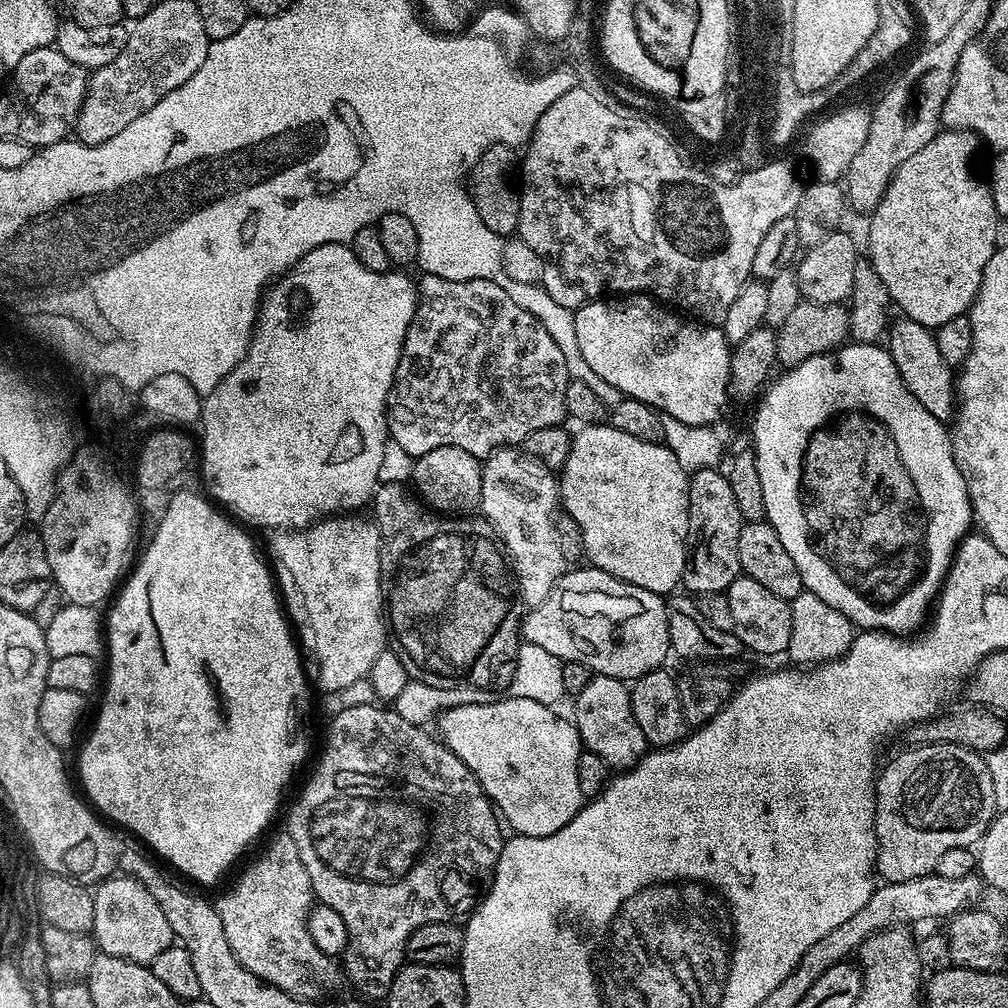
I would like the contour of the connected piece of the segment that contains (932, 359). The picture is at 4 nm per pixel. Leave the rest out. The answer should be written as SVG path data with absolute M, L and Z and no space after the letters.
M907 318L893 319L886 332L886 347L894 358L894 366L904 373L904 385L934 418L948 422L953 419L956 403L956 385L953 369L942 358L935 335L918 322Z

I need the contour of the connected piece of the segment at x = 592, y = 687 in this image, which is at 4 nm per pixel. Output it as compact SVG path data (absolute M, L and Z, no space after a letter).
M593 675L590 682L574 698L576 716L574 723L580 743L587 751L602 758L612 770L635 768L638 761L649 751L648 739L642 734L632 713L632 693L629 685L618 678Z

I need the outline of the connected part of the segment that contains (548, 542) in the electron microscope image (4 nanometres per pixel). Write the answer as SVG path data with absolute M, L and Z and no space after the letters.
M484 478L479 511L483 519L488 521L495 539L502 545L510 561L519 599L521 596L528 606L538 605L548 597L550 590L554 590L566 571L562 546L558 546L554 519L558 511L557 501L548 498L541 502L542 497L537 492L520 492L515 486L496 488L495 482L497 483L495 479Z

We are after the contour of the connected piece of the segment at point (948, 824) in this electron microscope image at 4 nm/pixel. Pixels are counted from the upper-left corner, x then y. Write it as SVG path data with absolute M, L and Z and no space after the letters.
M922 744L907 749L909 752L900 752L888 765L879 769L876 782L876 871L881 881L889 884L898 882L910 882L914 878L931 876L936 871L938 860L948 850L959 848L972 848L979 845L985 830L992 825L998 811L996 807L996 795L994 794L994 782L990 782L990 770L985 757L981 753L974 752L970 748L963 748L960 744Z

